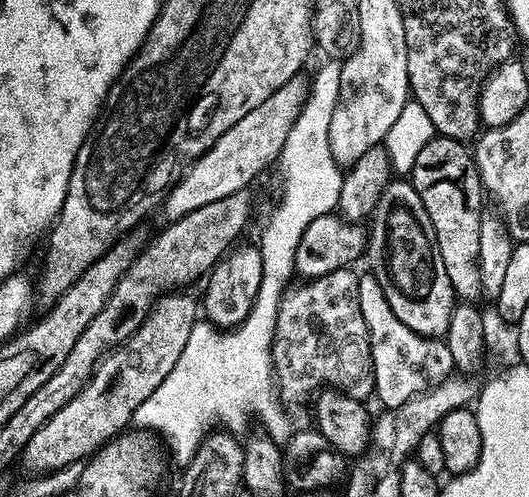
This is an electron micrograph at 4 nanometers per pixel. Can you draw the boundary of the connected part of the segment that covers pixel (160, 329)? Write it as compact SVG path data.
M165 295L152 306L152 311L148 318L130 335L123 345L116 346L99 365L96 366L96 372L92 374L89 381L62 411L58 411L54 416L48 418L48 422L38 431L34 431L34 439L26 443L22 450L22 462L28 469L33 469L33 474L47 475L56 472L57 469L66 469L83 462L92 456L96 450L101 449L107 441L113 437L125 432L129 428L130 422L135 418L138 407L154 395L158 383L170 375L171 368L178 361L178 355L182 353L182 347L186 345L186 339L190 337L190 331L196 326L198 320L198 301L192 297L176 297L180 295Z

